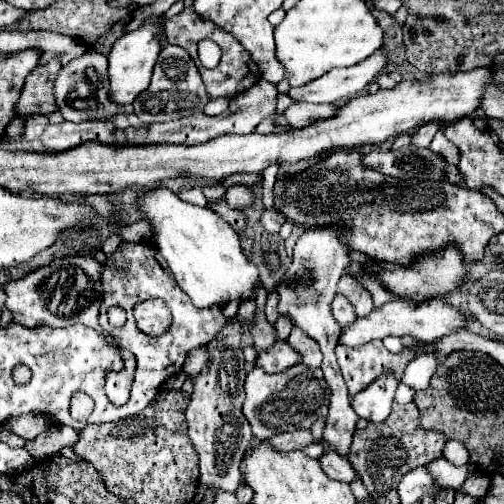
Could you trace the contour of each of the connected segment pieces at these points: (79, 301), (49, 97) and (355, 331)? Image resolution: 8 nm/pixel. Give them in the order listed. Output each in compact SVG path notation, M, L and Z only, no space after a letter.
M75 255L55 259L51 265L39 267L27 273L23 279L5 283L5 307L13 313L13 321L25 327L69 327L73 323L83 323L87 327L97 327L97 313L101 305L101 283L99 283L101 263L91 255Z
M53 59L47 65L37 65L37 69L29 73L21 97L17 101L17 117L21 119L31 115L49 117L57 109L53 97L53 79L59 73L59 69L61 69L59 61Z
M397 299L397 301L385 303L381 309L373 309L365 317L357 317L351 325L343 327L337 345L357 349L367 341L383 339L387 335L397 335L397 337L411 335L411 337L415 337L419 341L435 341L435 339L441 339L443 335L447 335L449 331L453 331L457 327L465 327L465 315L461 315L459 311L447 307L441 299L425 301L425 305L409 305L409 301Z

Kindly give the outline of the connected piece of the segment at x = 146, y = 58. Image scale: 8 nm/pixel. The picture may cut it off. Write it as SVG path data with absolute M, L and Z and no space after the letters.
M161 17L157 19L147 19L145 25L137 31L131 31L131 33L125 33L123 37L119 37L111 51L109 51L109 99L115 103L115 105L129 105L133 103L133 99L145 91L149 87L149 81L151 81L151 71L153 71L153 65L155 65L155 59L161 51L161 43L157 41L157 29L155 29L155 23L163 23Z

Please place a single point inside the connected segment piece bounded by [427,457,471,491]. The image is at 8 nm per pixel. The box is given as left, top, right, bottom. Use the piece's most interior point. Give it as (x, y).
(444, 473)

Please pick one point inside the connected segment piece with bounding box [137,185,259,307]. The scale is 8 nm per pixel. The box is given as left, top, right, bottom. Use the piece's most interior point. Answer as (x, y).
(203, 252)

